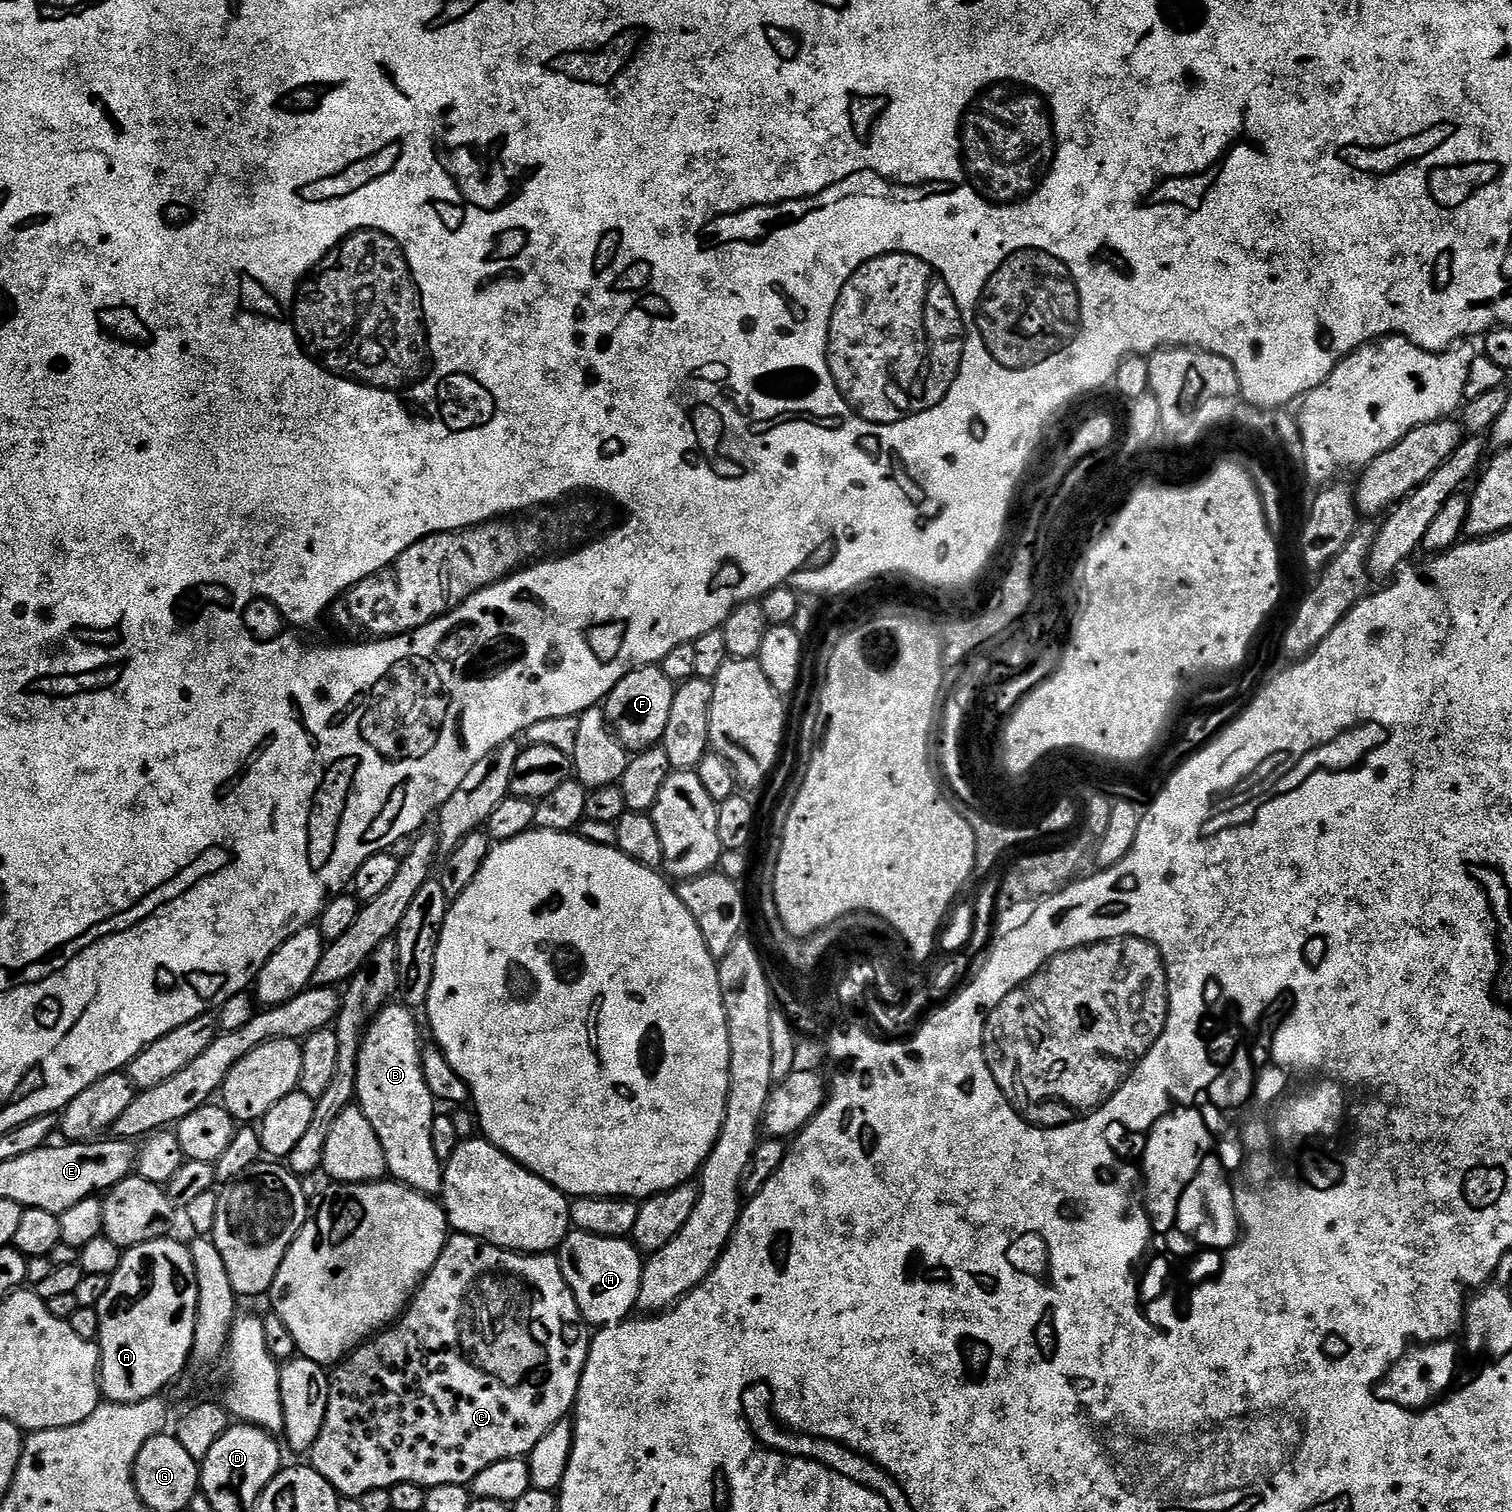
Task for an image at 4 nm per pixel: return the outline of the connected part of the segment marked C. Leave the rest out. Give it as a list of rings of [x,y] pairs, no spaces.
[[[449,1235],[438,1262],[434,1262],[428,1277],[420,1284],[420,1289],[416,1291],[400,1319],[365,1340],[347,1359],[331,1369],[326,1422],[322,1422],[322,1434],[318,1434],[318,1442],[314,1442],[312,1447],[311,1467],[322,1474],[322,1478],[326,1478],[326,1482],[330,1482],[330,1486],[344,1498],[359,1498],[362,1494],[379,1488],[391,1490],[395,1484],[402,1482],[421,1484],[425,1490],[447,1484],[471,1485],[472,1479],[482,1474],[486,1466],[494,1466],[494,1462],[502,1462],[515,1456],[527,1457],[532,1448],[538,1446],[538,1438],[542,1438],[542,1434],[546,1434],[550,1426],[565,1419],[573,1411],[586,1366],[589,1343],[589,1325],[580,1313],[570,1286],[564,1281],[560,1261],[555,1255],[510,1252],[506,1248],[496,1248],[493,1244],[478,1240],[475,1236]]]

